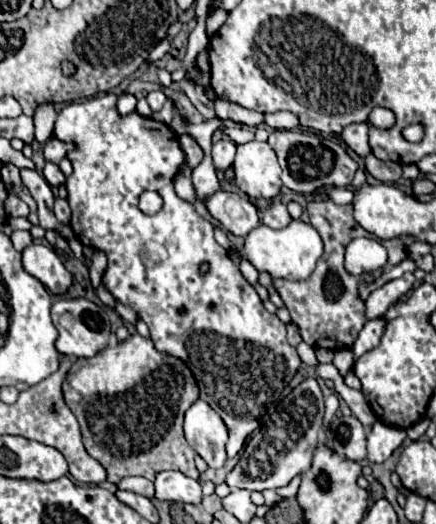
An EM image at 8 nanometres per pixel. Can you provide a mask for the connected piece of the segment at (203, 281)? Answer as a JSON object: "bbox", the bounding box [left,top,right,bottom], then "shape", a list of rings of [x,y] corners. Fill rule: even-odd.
{"bbox":[55,93,301,458],"shape":[[[107,93],[83,103],[71,103],[57,117],[55,137],[75,143],[75,149],[67,155],[73,165],[73,173],[67,177],[67,201],[73,211],[71,229],[83,245],[107,253],[109,263],[103,283],[117,301],[131,305],[141,315],[149,327],[155,349],[175,355],[191,367],[201,389],[201,399],[207,401],[227,425],[227,457],[233,458],[243,449],[253,431],[260,429],[261,411],[267,401],[273,401],[277,393],[285,389],[301,365],[301,359],[287,341],[285,323],[263,307],[257,291],[243,279],[227,251],[217,245],[213,225],[197,215],[191,203],[177,197],[173,177],[185,161],[177,135],[165,123],[145,119],[137,113],[121,117],[115,103],[117,95]],[[147,189],[157,191],[163,197],[163,209],[151,217],[137,207],[139,195]],[[203,261],[211,267],[207,275],[199,273]]]}

